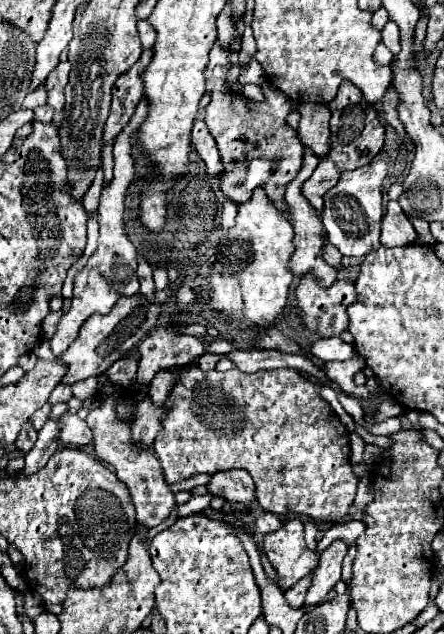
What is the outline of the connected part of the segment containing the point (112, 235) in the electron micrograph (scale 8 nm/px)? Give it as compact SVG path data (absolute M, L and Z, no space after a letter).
M143 97L131 117L131 121L127 123L127 127L117 135L115 145L113 145L113 179L103 187L101 197L99 197L99 227L101 227L101 235L99 235L99 247L97 251L89 257L85 269L75 277L75 297L71 303L71 309L61 317L59 327L55 331L55 335L49 339L51 351L55 357L61 357L69 343L79 335L79 327L81 323L91 315L91 313L109 313L111 307L115 305L115 301L121 295L135 295L137 293L137 253L135 253L135 245L127 235L127 227L125 227L125 191L129 187L129 183L133 181L133 157L131 157L131 141L135 137L135 133L141 129L143 121L149 115L147 109L149 101Z

